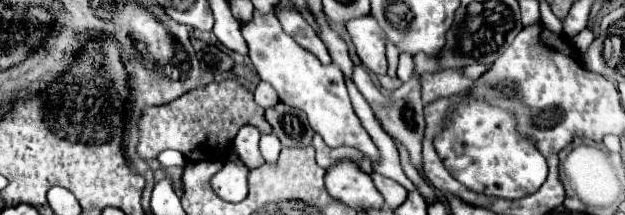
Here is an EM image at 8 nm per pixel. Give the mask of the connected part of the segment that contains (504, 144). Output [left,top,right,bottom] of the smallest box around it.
[434,100,548,198]

